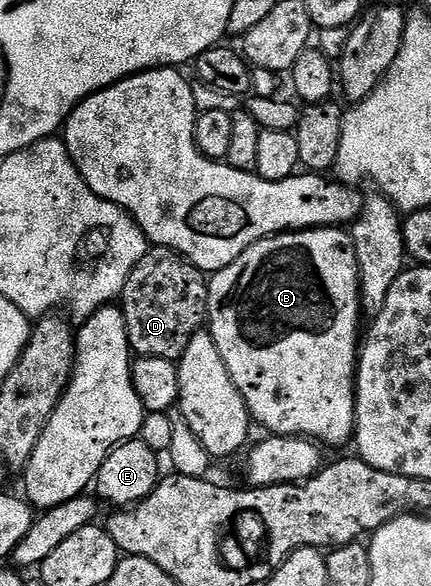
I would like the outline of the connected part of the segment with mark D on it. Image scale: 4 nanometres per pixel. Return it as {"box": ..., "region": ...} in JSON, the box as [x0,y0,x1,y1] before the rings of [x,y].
{"box":[122,248,210,360],"region":[[[152,248],[149,249],[146,256],[142,256],[142,260],[139,264],[132,269],[132,274],[128,277],[128,283],[124,285],[124,293],[122,295],[122,309],[124,312],[124,319],[126,320],[126,328],[128,329],[128,344],[129,347],[141,358],[170,358],[173,360],[179,360],[189,353],[190,347],[188,346],[192,342],[192,337],[200,330],[200,325],[205,325],[208,317],[208,288],[210,285],[205,271],[199,270],[193,262],[189,262],[183,254],[176,253],[175,250],[167,248]]]}

